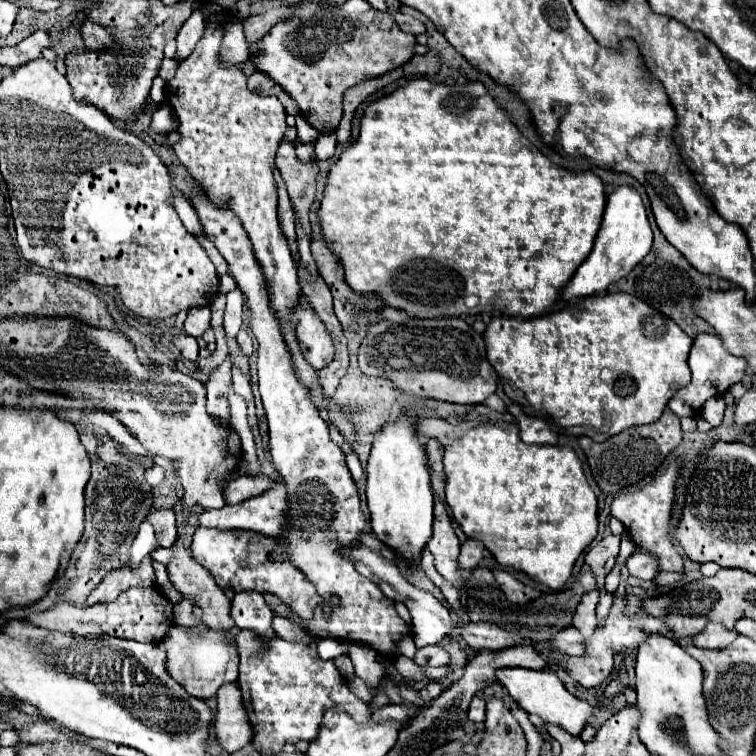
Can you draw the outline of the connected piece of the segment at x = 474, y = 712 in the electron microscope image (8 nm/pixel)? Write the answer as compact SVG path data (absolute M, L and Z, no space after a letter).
M473 697L471 699L471 705L469 705L469 719L475 721L475 723L481 723L485 719L485 701L479 699L479 697Z

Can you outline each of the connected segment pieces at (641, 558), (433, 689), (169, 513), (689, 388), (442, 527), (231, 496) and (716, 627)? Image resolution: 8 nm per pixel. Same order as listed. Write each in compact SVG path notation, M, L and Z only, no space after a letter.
M643 549L633 551L633 555L627 559L627 569L633 577L639 579L655 579L659 575L657 557L653 557L653 553Z
M431 681L429 685L425 685L419 693L421 693L421 699L423 701L431 701L431 699L435 699L435 697L439 697L439 693L441 693L443 689L441 689L441 685L439 683L435 683L435 681Z
M153 509L149 515L155 537L161 547L171 547L173 539L177 537L177 523L175 523L175 511L173 509Z
M699 333L693 339L693 347L691 347L691 353L689 353L689 367L691 367L691 373L693 373L691 383L681 387L667 405L677 417L695 417L707 399L723 395L733 383L741 383L741 379L745 375L747 361L743 357L733 357L731 353L727 353L717 335Z
M435 495L435 517L433 517L433 537L427 545L427 549L433 553L435 557L435 569L447 579L451 581L457 589L461 589L463 585L463 571L457 565L457 557L459 557L459 539L453 533L451 527L451 519L445 511L445 503L439 499L439 495Z
M243 475L237 481L231 481L227 485L223 497L227 503L235 505L235 503L241 503L245 499L251 499L251 497L257 497L257 495L269 491L271 485L273 485L273 479L267 475L257 475L257 477Z
M707 623L701 633L693 637L693 643L697 647L707 647L707 649L723 649L727 647L733 639L737 639L735 629L725 629L721 623Z

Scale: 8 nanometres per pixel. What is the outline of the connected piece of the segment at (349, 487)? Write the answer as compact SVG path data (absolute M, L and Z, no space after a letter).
M193 187L189 191L189 199L205 235L225 257L229 273L247 299L251 331L259 343L259 393L269 423L269 451L273 465L283 477L289 491L289 531L279 539L281 547L277 547L271 557L275 559L289 553L293 565L299 567L309 577L309 581L315 581L315 587L325 597L325 601L329 601L333 593L339 597L341 605L331 611L331 619L325 619L319 607L315 609L315 619L307 623L307 629L313 637L333 637L347 643L365 643L381 655L395 657L397 641L403 637L407 625L397 615L395 603L387 599L373 581L357 573L349 559L339 555L341 549L359 543L361 529L365 527L365 515L361 511L357 485L347 469L343 451L337 443L331 441L329 425L321 419L317 407L309 401L311 395L295 373L291 351L285 343L279 319L271 307L269 285L265 285L267 279L253 253L249 235L243 229L239 217L235 217L229 207L215 205L203 191L197 191Z

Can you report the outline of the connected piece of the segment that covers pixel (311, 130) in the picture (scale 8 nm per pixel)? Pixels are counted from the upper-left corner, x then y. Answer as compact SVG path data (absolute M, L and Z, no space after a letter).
M297 115L295 121L297 121L297 127L295 127L295 129L297 129L297 139L301 139L301 143L303 143L303 141L305 141L305 143L307 143L307 141L317 141L317 137L319 137L321 133L319 133L315 127L311 127L311 125L305 121L303 115Z

